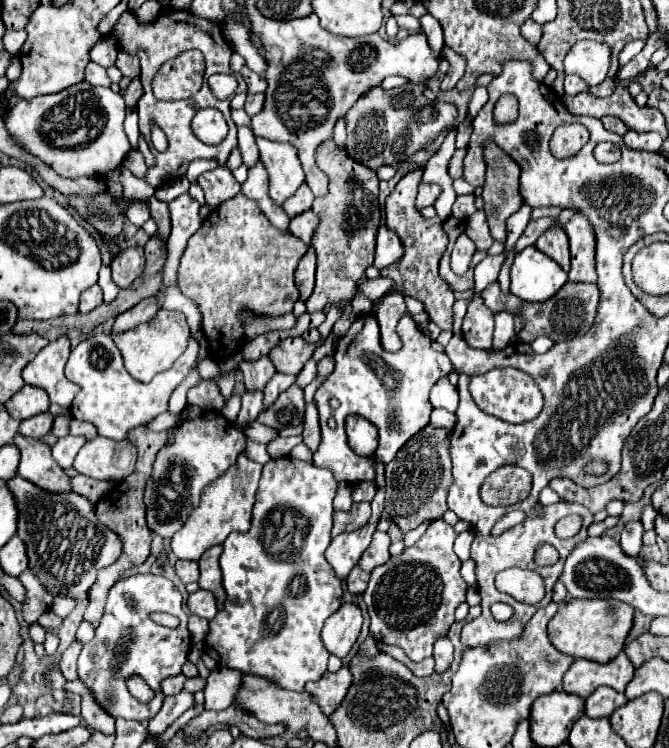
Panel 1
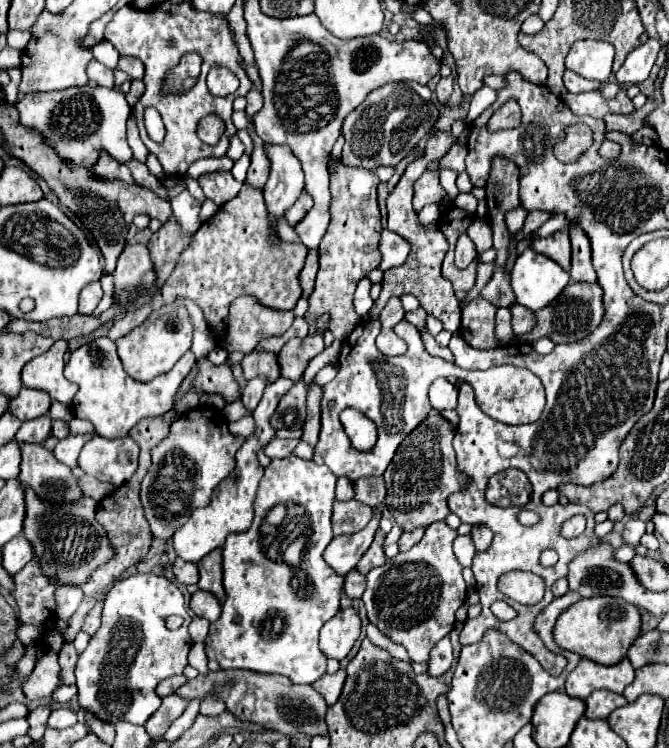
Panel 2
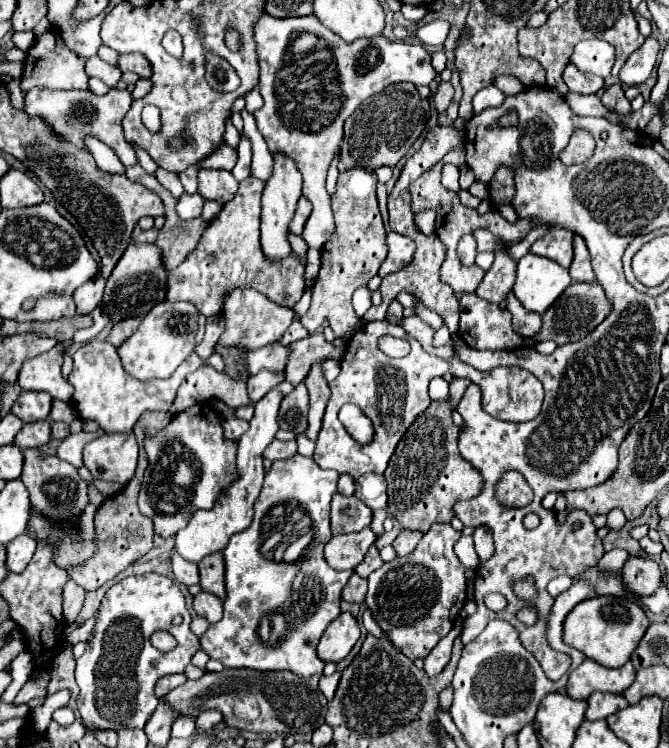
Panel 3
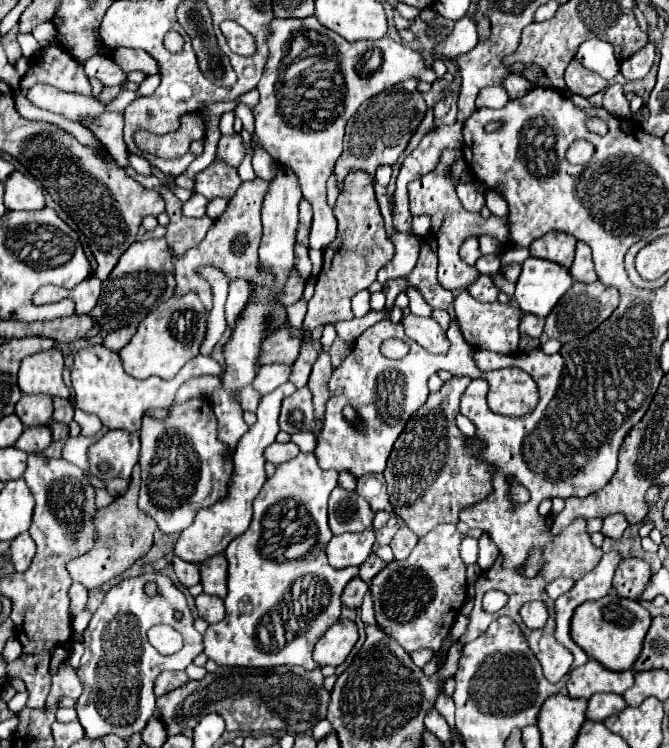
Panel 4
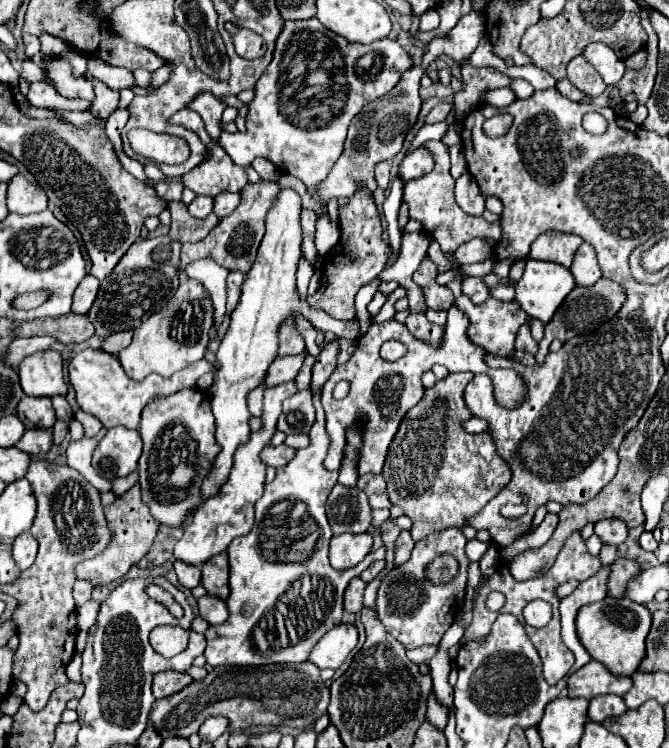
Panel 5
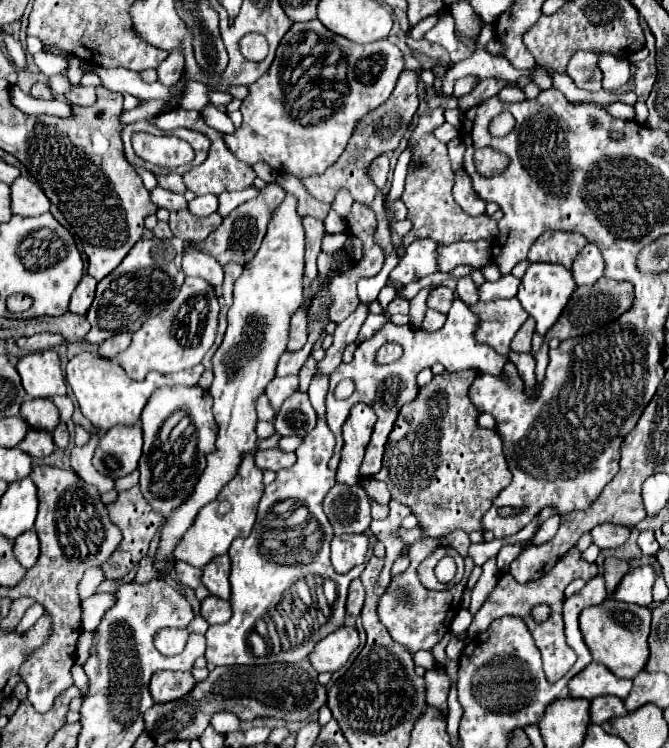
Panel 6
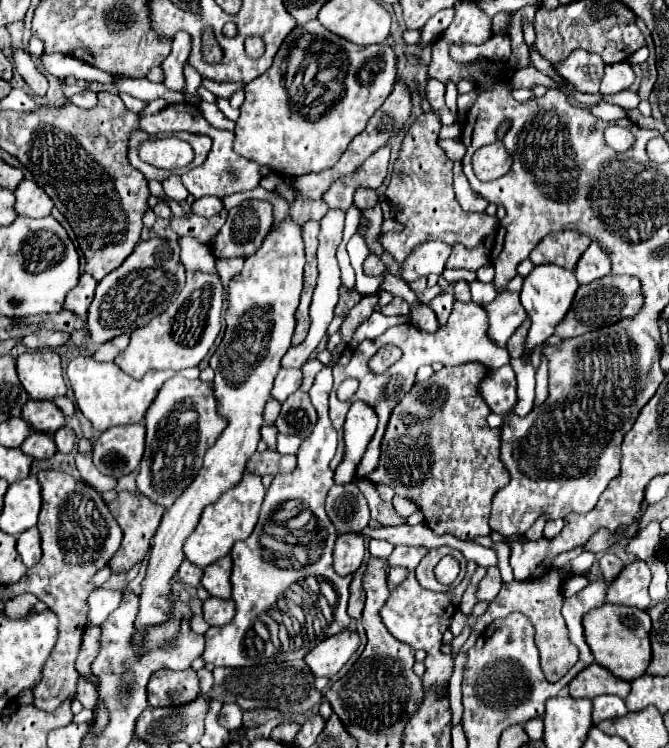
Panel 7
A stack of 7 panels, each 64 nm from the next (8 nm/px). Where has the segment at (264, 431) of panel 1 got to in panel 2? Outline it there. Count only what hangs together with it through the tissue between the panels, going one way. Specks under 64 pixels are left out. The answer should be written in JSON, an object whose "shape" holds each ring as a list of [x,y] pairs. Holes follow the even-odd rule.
{"shape":[[[240,418],[238,422],[230,422],[228,428],[232,430],[232,434],[244,436],[244,438],[252,436],[254,430],[256,430],[256,426],[254,426],[254,418]]]}

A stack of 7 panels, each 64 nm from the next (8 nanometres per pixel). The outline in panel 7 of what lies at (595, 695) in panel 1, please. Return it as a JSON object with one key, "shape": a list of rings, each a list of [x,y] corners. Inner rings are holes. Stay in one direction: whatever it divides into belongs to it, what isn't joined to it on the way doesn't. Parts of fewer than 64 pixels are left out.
{"shape":[[[598,696],[592,700],[594,702],[594,712],[592,712],[592,722],[598,724],[606,718],[618,718],[624,716],[628,710],[624,706],[624,700],[618,696]]]}

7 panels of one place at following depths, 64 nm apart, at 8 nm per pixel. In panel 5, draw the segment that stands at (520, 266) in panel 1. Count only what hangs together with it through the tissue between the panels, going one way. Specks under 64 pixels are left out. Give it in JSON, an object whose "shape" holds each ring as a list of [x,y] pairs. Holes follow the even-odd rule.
{"shape":[[[528,258],[524,276],[516,282],[516,302],[528,316],[546,324],[574,286],[576,282],[568,268]]]}

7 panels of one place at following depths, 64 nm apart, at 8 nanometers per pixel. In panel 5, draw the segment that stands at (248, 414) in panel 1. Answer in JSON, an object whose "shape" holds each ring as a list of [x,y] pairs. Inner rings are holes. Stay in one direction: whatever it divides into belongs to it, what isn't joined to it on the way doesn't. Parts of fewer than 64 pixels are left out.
{"shape":[[[298,354],[298,356],[286,356],[286,358],[276,358],[270,368],[268,368],[268,376],[264,376],[264,388],[276,386],[276,384],[284,384],[294,380],[294,376],[298,374],[302,362],[304,362],[306,354]]]}

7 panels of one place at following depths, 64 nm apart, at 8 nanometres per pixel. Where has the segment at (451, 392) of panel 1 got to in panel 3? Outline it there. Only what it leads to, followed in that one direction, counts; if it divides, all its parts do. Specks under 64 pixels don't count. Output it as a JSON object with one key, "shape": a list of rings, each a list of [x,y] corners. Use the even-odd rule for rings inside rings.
{"shape":[[[434,378],[434,380],[430,382],[430,398],[444,402],[444,400],[448,400],[448,396],[450,396],[448,382],[446,382],[444,378]]]}

